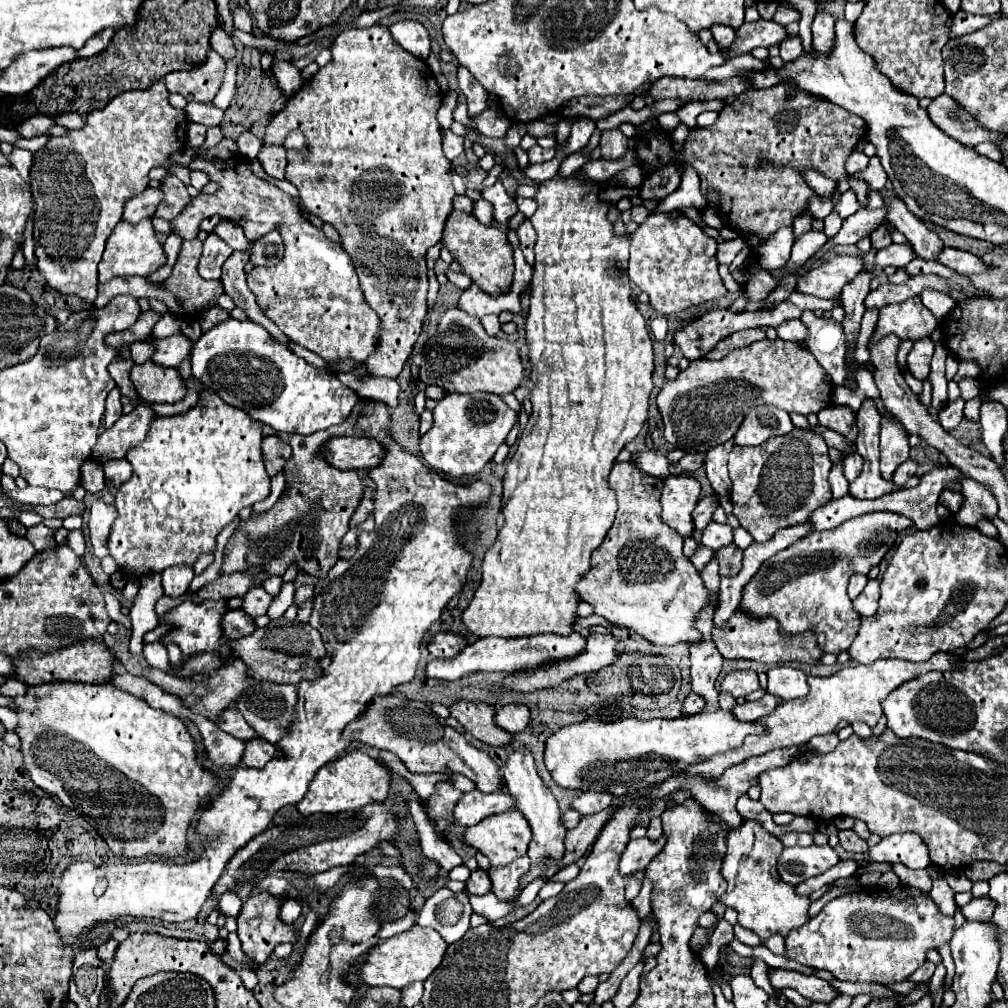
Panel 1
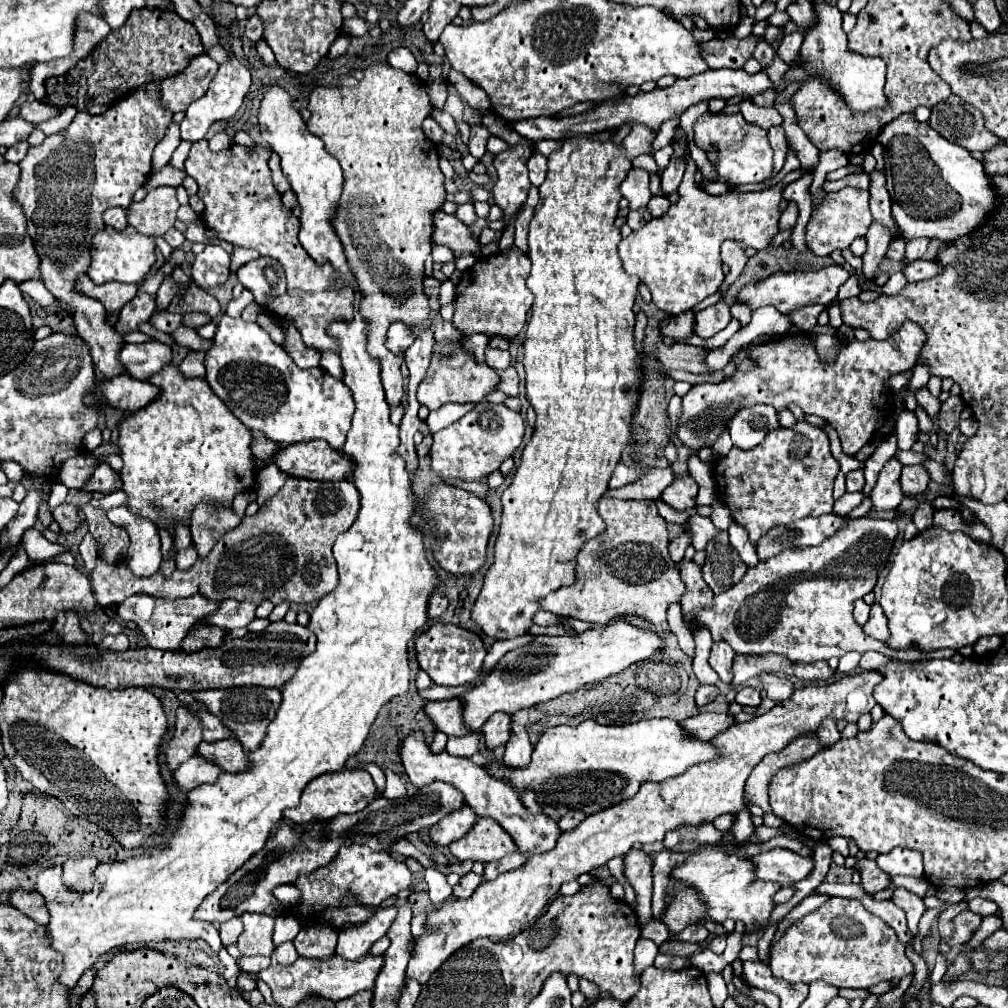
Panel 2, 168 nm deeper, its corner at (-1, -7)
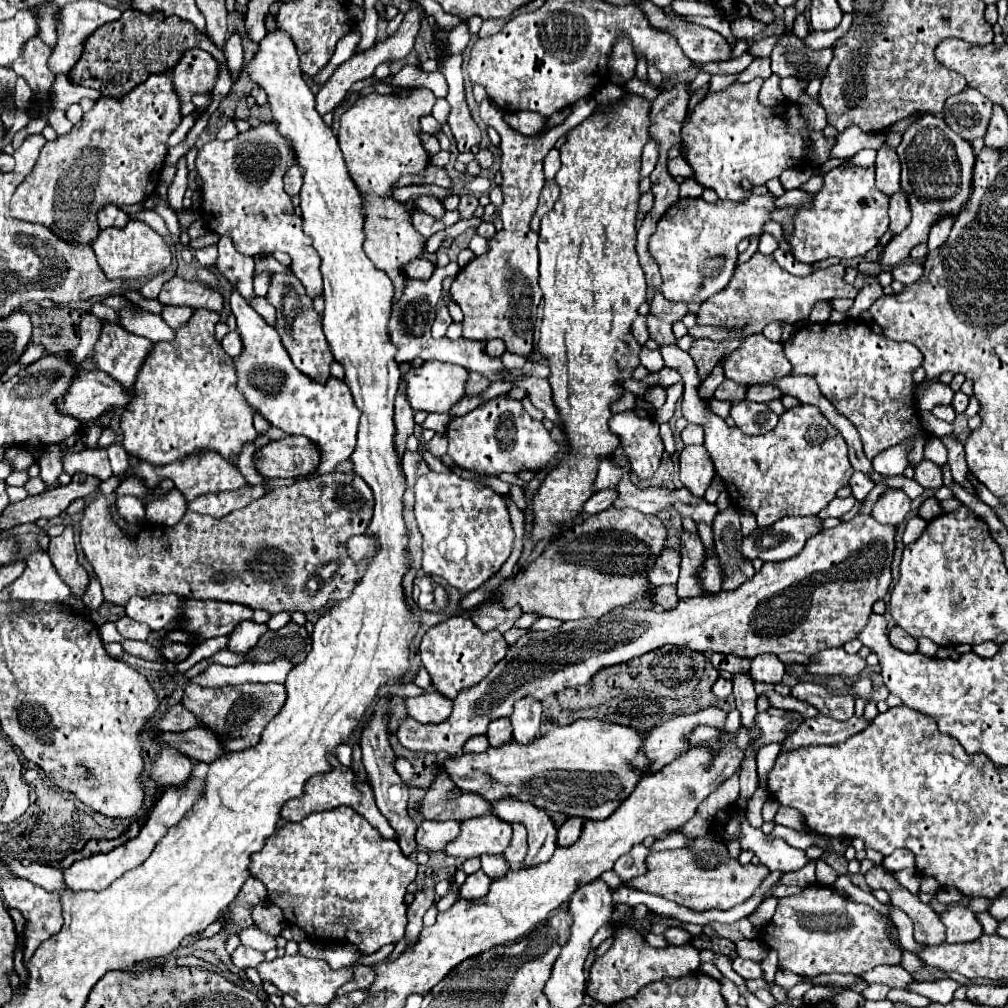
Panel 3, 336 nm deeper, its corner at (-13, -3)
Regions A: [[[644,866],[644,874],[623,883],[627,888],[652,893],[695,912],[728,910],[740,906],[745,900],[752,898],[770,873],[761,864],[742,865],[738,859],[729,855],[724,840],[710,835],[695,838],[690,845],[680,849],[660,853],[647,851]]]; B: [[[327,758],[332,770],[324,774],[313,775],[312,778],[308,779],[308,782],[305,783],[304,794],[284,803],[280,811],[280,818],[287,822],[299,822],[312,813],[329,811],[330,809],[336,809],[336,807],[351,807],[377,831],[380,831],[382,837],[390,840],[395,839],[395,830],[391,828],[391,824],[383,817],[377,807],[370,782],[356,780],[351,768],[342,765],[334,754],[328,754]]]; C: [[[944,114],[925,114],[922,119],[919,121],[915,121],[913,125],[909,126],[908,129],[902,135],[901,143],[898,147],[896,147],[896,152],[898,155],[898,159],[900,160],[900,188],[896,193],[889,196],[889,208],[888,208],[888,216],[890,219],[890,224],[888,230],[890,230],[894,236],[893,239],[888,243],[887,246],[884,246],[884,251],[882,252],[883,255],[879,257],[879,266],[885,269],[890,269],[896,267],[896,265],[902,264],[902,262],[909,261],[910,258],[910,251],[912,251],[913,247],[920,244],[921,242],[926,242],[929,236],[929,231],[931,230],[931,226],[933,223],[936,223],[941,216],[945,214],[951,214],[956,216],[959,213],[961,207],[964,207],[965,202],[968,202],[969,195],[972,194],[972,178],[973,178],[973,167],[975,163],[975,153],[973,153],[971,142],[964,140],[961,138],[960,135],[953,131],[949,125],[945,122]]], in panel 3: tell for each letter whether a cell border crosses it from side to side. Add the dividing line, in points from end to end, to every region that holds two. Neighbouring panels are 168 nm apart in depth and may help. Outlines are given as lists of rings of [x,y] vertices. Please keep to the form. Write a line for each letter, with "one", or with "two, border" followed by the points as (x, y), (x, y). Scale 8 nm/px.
A: one
B: one
C: two, border (901, 187), (906, 194), (911, 217), (906, 227), (894, 235)

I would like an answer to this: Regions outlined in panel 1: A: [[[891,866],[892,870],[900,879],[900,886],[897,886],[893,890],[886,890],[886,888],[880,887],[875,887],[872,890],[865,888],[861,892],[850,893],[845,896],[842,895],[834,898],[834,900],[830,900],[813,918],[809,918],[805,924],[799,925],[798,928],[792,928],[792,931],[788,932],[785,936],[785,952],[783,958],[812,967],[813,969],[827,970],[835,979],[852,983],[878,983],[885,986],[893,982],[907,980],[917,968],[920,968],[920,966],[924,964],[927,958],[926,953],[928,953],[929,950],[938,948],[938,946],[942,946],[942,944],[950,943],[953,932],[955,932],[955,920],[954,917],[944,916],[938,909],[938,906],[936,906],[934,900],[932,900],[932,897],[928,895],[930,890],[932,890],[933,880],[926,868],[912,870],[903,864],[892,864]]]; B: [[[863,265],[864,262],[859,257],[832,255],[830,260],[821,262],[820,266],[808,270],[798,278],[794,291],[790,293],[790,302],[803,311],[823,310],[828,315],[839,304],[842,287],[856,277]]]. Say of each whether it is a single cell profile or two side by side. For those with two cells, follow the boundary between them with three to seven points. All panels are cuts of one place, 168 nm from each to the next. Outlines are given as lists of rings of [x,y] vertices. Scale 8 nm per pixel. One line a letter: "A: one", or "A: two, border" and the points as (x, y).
A: two, border (901, 885), (918, 888), (927, 894)
B: two, border (794, 291), (816, 296), (837, 301)

